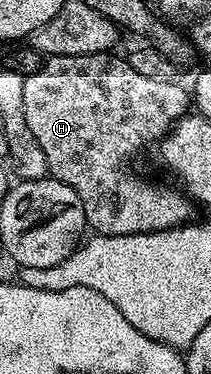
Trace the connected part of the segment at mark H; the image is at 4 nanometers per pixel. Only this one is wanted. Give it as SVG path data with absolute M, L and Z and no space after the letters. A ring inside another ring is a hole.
M112 51L83 54L82 56L51 56L44 61L43 66L35 74L25 77L23 86L23 110L27 110L27 126L31 126L31 134L36 148L43 150L47 158L49 176L63 182L79 194L79 202L83 202L83 214L86 225L98 236L126 236L127 234L143 234L144 232L165 232L169 228L177 228L181 224L188 224L194 219L194 201L185 195L184 191L173 188L160 188L157 184L148 184L141 176L136 176L129 169L129 163L144 150L148 144L156 145L161 137L186 115L191 108L191 92L188 87L176 84L173 78L147 77L133 70L125 58L113 56Z

